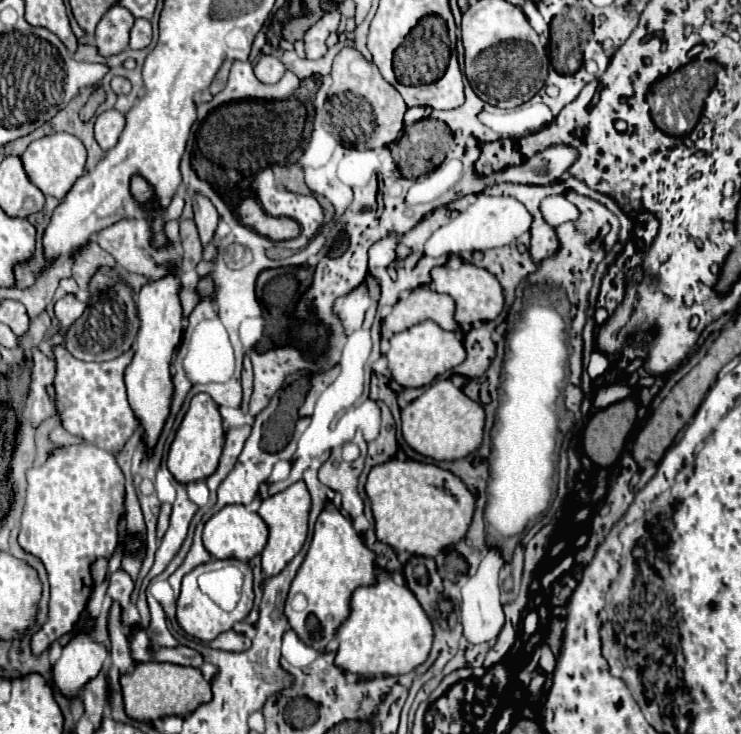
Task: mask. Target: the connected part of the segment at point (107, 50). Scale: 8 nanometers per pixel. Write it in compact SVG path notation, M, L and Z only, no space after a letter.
M120 4L112 6L96 26L96 48L100 56L114 56L128 48L128 34L134 16Z

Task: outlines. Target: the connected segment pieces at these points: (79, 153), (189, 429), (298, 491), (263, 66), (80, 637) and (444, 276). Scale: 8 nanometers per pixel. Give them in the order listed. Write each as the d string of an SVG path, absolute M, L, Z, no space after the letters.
M54 132L50 136L34 140L26 148L26 152L20 156L20 160L22 160L24 170L34 186L38 186L46 196L54 196L54 198L62 200L84 172L86 148L76 136L72 136L68 132Z
M196 394L190 400L190 408L188 408L182 424L178 426L176 438L170 446L168 470L182 484L206 480L218 468L222 446L224 446L224 428L222 428L218 404L208 394Z
M296 482L290 488L286 488L284 492L278 492L276 496L270 496L268 500L262 500L258 514L270 530L268 544L262 550L262 572L266 576L280 574L286 568L286 564L304 546L304 540L306 540L306 534L308 534L308 510L310 510L310 494L308 494L308 488L306 488L304 482Z
M262 56L258 60L258 64L254 66L254 72L256 72L256 78L260 82L276 84L282 78L282 74L286 72L286 68L284 68L284 64L276 56Z
M78 632L64 646L62 656L54 664L54 684L62 694L74 698L84 684L94 678L106 660L106 648L94 642L94 632Z
M463 260L458 268L450 268L450 266L432 268L430 276L432 276L430 288L434 292L448 294L454 300L454 320L458 322L458 326L472 326L474 322L494 320L504 308L504 294L500 282L496 280L494 274L490 274L484 268L478 268Z

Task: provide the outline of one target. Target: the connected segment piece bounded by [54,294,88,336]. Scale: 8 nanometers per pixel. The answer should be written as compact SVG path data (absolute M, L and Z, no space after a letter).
M68 294L64 296L62 300L56 302L54 306L54 314L58 318L58 324L60 324L60 334L66 336L66 330L84 314L84 310L88 308L86 302L80 302L74 294Z

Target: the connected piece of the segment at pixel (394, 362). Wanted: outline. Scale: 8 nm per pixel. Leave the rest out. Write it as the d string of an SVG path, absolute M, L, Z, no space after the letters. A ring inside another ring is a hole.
M426 320L394 334L390 338L390 350L386 352L386 358L388 358L388 368L392 372L392 380L396 380L404 388L422 388L428 386L436 376L464 362L466 350L452 332L442 330L432 320Z

